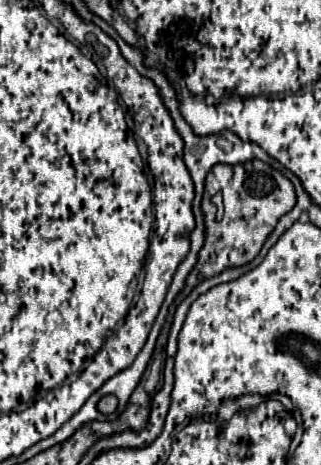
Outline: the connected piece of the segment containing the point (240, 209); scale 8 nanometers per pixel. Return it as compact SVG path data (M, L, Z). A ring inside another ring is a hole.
M259 159L241 163L241 165L217 165L209 171L207 181L205 181L203 213L205 213L205 225L213 227L213 235L207 237L207 239L211 239L211 247L205 245L201 249L195 269L191 271L184 288L169 307L168 315L157 339L156 351L166 345L176 308L191 293L191 289L197 287L203 279L219 275L221 271L225 271L229 267L243 267L249 261L253 261L259 255L265 239L275 229L277 221L285 213L289 213L295 207L295 203L297 203L297 195L295 195L293 183L287 177L283 177L277 169L273 169L271 165L267 165ZM215 193L223 193L225 215L221 221L215 221L215 209L211 203L211 197ZM235 249L237 249L237 257L231 257L231 253L235 253Z

